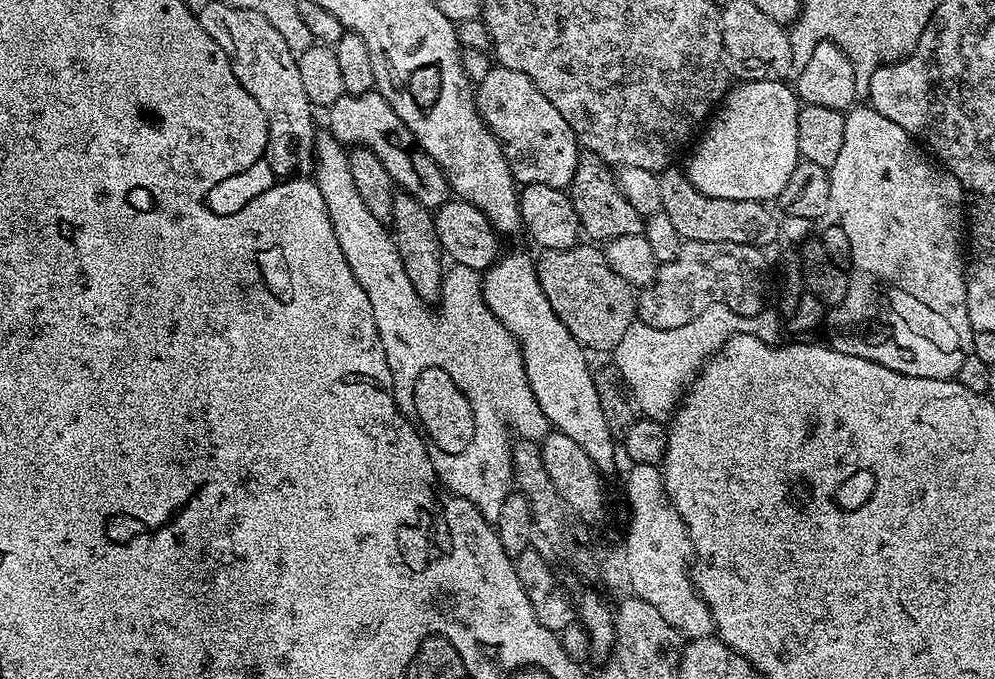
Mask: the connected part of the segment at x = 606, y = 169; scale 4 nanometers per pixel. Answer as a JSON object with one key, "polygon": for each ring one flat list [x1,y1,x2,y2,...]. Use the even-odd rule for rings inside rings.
{"polygon":[[581,151,578,166,574,170,574,178,566,191,568,197,572,199,574,214,578,214,580,219,583,235,589,241,607,242,623,236,641,235,642,217,622,194,613,169,605,164,602,158,598,158,598,154]]}

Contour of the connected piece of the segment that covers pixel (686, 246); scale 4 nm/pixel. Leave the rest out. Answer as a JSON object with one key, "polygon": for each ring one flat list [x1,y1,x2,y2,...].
{"polygon":[[689,240,681,243,680,252,670,262,660,264,656,273,656,281,647,285,638,296,638,320,641,324,649,324,658,330,670,330,678,326,686,326,702,310,715,304,730,306,734,314,739,316,755,316,765,311,764,291,768,288,768,260,764,257,765,249,754,244,738,242,698,242]]}

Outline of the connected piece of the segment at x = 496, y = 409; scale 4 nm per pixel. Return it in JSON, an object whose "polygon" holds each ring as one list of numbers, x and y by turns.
{"polygon":[[320,130,316,133,314,179,318,190,322,190,322,202,326,202,326,214,330,214,330,226,334,226,334,238,338,238,338,246,342,249,342,255,346,258,346,266,350,266,354,278,358,278,358,286,362,286,362,290,366,290,366,298,370,298,370,310,374,310,374,326,378,326,378,338,382,342,382,350,386,354,386,362,392,375,392,397,396,399,396,411,401,412,416,427,420,437,424,439,426,454,434,466,437,481,447,491,453,492,455,496,466,498,466,502,473,504,482,514,482,518,489,522,495,522,502,502,506,502,508,493,513,491,514,488,512,479,512,445,514,440,513,437,508,437,508,424,514,431,520,432,516,434,524,438,543,437,550,428,546,414,542,414,542,406,538,406,538,402,534,398,534,390,530,390,530,382,526,378,526,366,522,358,520,343,516,340,516,337,509,334,506,326,502,326,502,322,498,322,498,318,494,318,494,314,486,306,481,273,470,270,466,266,452,264,445,271,440,282,440,298,438,301,440,309,437,312,431,312,428,309,431,307,422,298,418,298,414,286,410,286,410,278,406,275,406,266,402,266,402,258,398,254,396,241,393,240,391,231,386,227,385,221,374,218,374,214,370,214,370,210,367,209,366,202,362,202,362,198,359,197,358,190,354,186,354,177,350,174,348,152,327,130]]}

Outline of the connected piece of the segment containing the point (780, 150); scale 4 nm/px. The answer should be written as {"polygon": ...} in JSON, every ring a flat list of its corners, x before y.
{"polygon":[[746,80,736,82,724,93,724,99,716,105,703,129,704,137,696,144,696,149,692,152,692,157,688,160,686,175,689,182,702,194,710,198,722,198,723,200,758,200,761,202,772,202,772,199,779,197,783,193,786,182,790,182,790,174,794,174,794,166,799,164,802,157,798,150,798,114,802,107,795,91,783,80]]}

